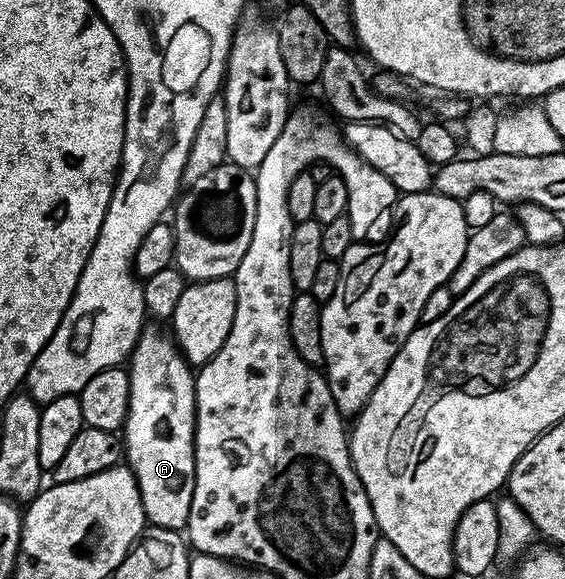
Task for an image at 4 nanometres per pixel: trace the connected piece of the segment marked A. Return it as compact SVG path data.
M144 332L139 335L133 348L126 367L129 376L129 408L127 419L123 421L121 441L125 447L126 465L135 473L148 523L182 531L189 520L189 504L193 500L195 483L195 374L178 346L164 334Z

